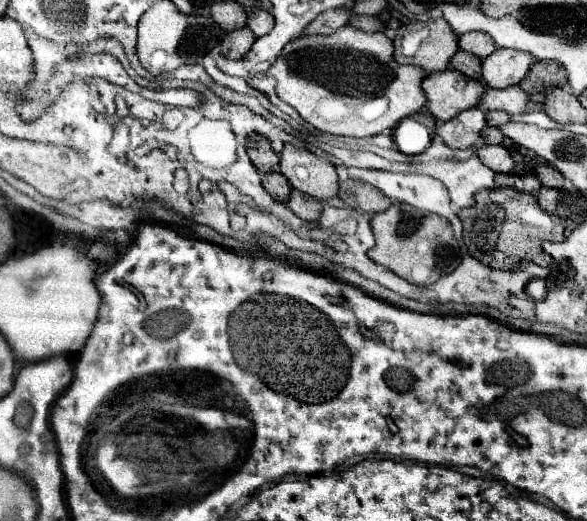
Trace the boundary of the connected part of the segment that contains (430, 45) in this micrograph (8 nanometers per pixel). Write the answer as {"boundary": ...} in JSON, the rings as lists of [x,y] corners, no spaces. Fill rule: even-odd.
{"boundary":[[[430,19],[426,27],[430,29],[430,35],[422,43],[420,51],[414,57],[404,57],[396,49],[394,59],[402,65],[420,65],[426,73],[446,71],[452,55],[458,51],[458,37],[452,35],[452,27],[448,27],[444,19]]]}

